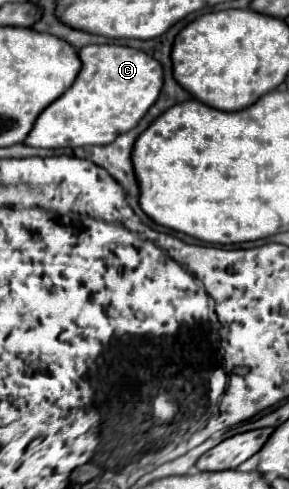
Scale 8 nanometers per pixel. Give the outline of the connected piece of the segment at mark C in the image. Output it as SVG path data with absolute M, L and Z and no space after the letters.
M88 45L88 47L80 49L80 59L82 59L82 69L80 69L74 85L42 111L34 129L26 137L26 145L46 147L46 149L108 145L118 135L134 129L138 125L138 121L146 115L146 111L156 103L162 83L164 83L162 65L156 59L152 59L150 55L146 55L144 51L124 47L124 45Z

